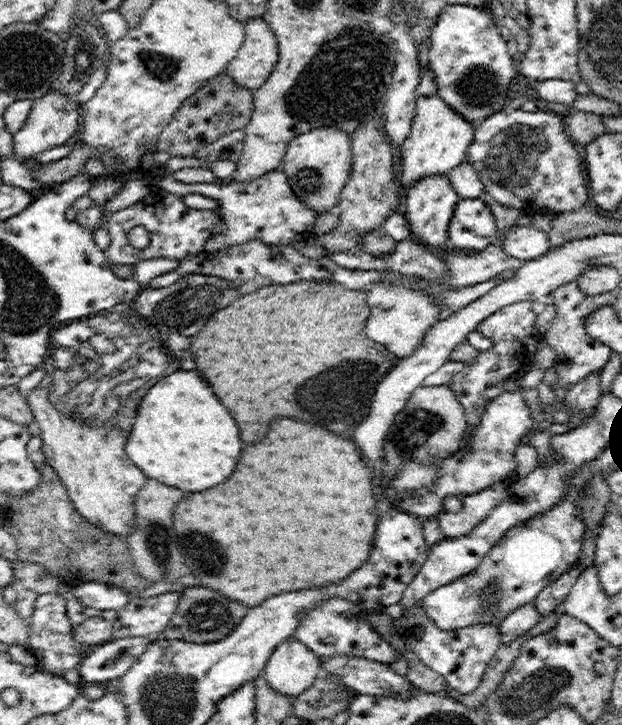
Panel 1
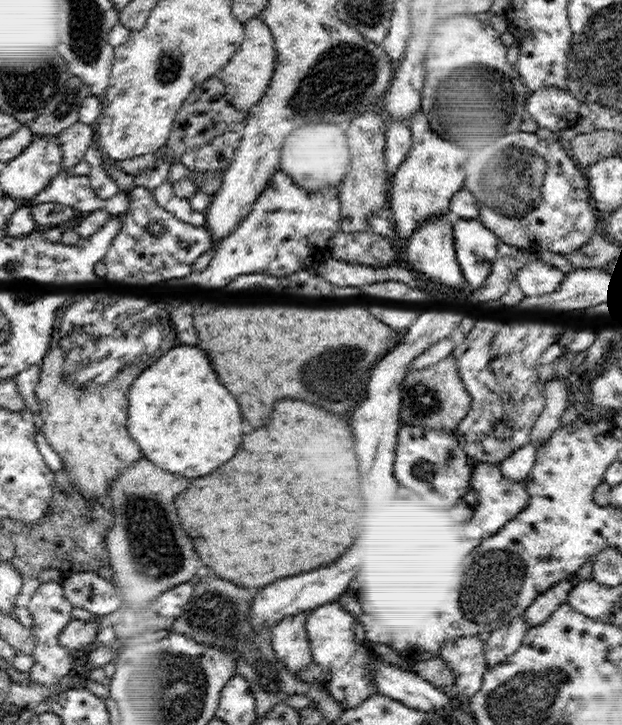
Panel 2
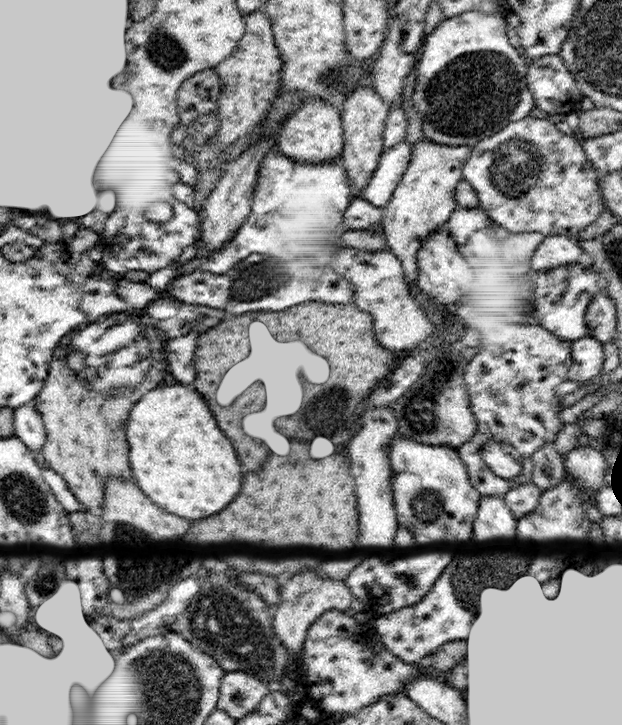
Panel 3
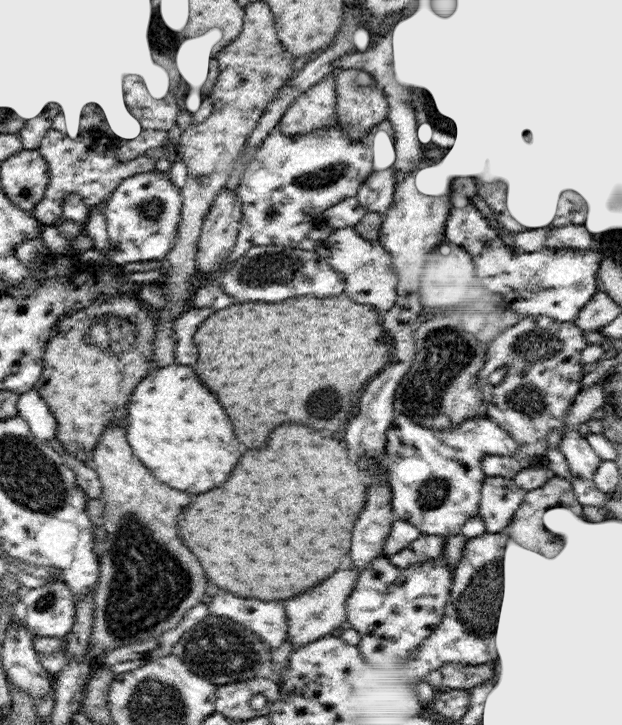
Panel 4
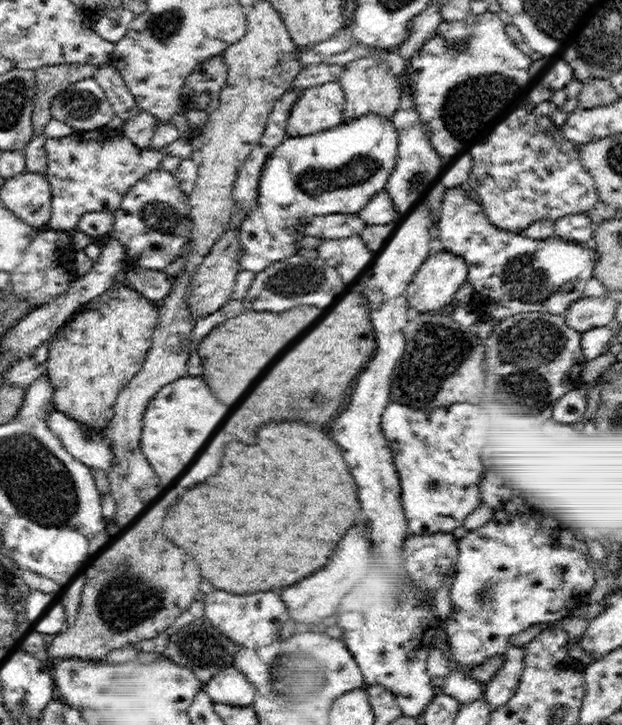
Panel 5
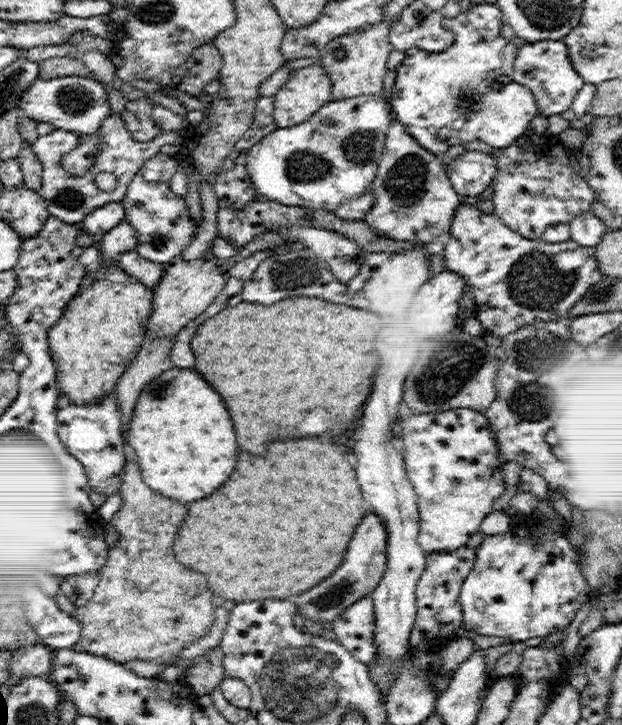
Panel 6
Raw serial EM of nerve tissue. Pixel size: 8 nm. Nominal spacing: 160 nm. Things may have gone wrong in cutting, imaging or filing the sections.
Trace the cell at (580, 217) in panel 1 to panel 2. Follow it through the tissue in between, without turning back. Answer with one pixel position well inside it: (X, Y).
(597, 253)

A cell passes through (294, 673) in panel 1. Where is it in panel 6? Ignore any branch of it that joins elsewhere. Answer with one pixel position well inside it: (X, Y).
(366, 563)

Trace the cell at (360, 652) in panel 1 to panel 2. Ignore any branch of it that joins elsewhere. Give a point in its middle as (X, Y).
(330, 630)

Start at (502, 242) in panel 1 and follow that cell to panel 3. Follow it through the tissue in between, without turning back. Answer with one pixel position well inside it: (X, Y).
(554, 252)

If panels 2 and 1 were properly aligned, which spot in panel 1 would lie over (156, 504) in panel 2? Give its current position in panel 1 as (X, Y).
(155, 515)

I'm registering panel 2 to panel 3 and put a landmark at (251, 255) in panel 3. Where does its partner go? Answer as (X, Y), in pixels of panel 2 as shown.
(249, 271)

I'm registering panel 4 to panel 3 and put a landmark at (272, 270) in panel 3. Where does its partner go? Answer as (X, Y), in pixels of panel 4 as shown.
(272, 261)

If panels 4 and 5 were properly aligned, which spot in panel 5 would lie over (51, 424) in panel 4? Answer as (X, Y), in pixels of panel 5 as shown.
(57, 430)

